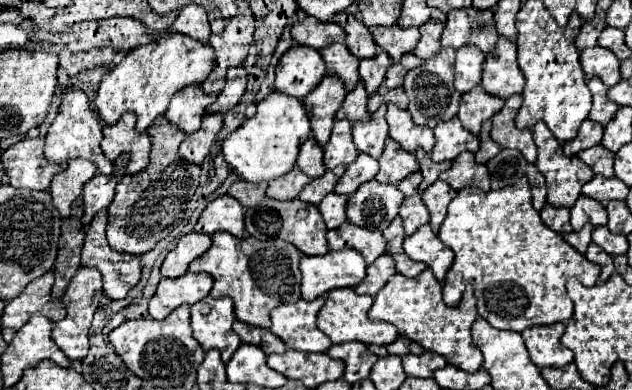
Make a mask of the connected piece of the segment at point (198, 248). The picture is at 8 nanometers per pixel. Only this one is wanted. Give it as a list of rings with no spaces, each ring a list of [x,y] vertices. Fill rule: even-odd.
[[[190,232],[186,236],[182,236],[180,242],[176,244],[176,248],[170,250],[162,262],[162,268],[160,268],[162,276],[164,278],[178,278],[178,276],[186,274],[188,264],[196,256],[202,256],[210,248],[210,244],[212,244],[210,236],[204,236],[198,232]]]

